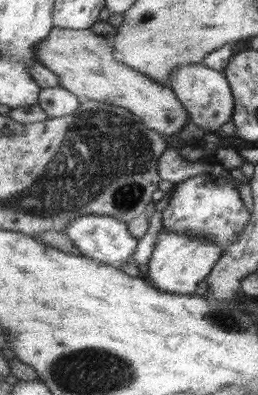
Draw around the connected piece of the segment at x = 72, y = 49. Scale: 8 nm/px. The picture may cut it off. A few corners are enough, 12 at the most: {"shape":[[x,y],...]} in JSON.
{"shape":[[54,26],[34,50],[82,101],[119,105],[168,137],[188,122],[169,86],[91,29]]}

